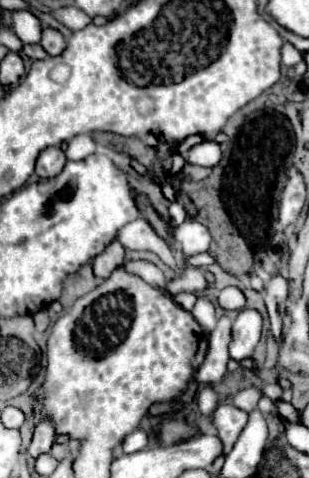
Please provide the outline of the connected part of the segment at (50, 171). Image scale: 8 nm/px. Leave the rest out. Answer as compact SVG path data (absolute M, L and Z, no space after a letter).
M49 146L39 154L35 172L39 178L53 178L63 170L65 162L67 162L65 152L59 146Z

